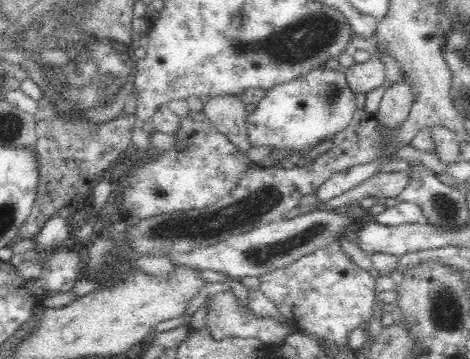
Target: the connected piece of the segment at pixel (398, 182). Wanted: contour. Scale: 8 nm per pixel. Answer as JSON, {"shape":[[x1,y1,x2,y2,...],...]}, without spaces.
{"shape":[[405,171,375,173,371,178,364,180,347,190,346,193,328,200,326,203,319,205,319,209,334,210,341,206,348,206,352,202,360,202,364,198,375,196,380,201,386,198,395,198,409,182,410,174]]}

